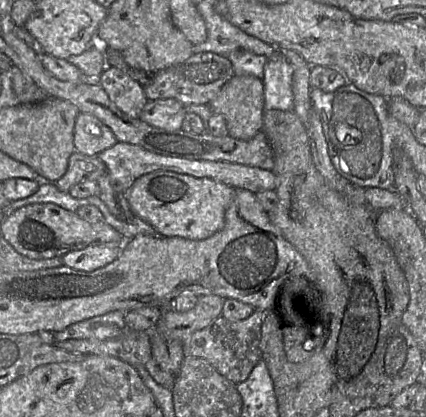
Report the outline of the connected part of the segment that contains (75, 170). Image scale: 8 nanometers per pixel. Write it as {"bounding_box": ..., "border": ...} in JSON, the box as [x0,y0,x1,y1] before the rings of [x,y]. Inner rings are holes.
{"bounding_box":[55,152,108,192],"border":[[[74,152],[66,173],[55,183],[62,192],[68,192],[74,185],[86,181],[97,181],[108,173],[107,166],[97,156],[87,156]]]}

